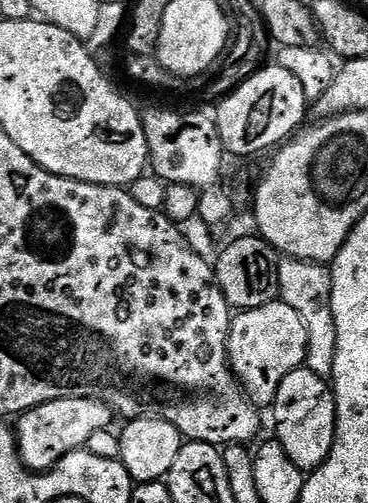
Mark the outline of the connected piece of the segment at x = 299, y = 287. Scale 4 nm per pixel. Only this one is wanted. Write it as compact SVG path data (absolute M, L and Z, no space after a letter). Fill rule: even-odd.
M280 259L277 264L277 296L301 314L307 335L306 367L317 375L330 377L333 354L337 350L337 332L331 314L331 273L311 260ZM281 261L281 262L280 262Z

